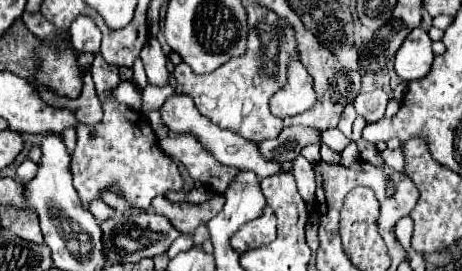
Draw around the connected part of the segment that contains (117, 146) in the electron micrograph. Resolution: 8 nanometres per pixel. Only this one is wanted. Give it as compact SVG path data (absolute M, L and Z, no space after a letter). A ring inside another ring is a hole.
M101 54L95 56L91 66L91 76L97 88L97 96L103 104L105 116L101 124L77 128L77 148L71 154L71 172L73 186L89 210L93 200L101 200L101 192L111 186L121 188L121 198L125 198L131 206L129 212L147 212L151 200L169 190L181 190L183 180L177 164L159 148L157 136L149 124L149 118L129 106L115 102L109 96L109 90L119 84L119 70L103 60Z

